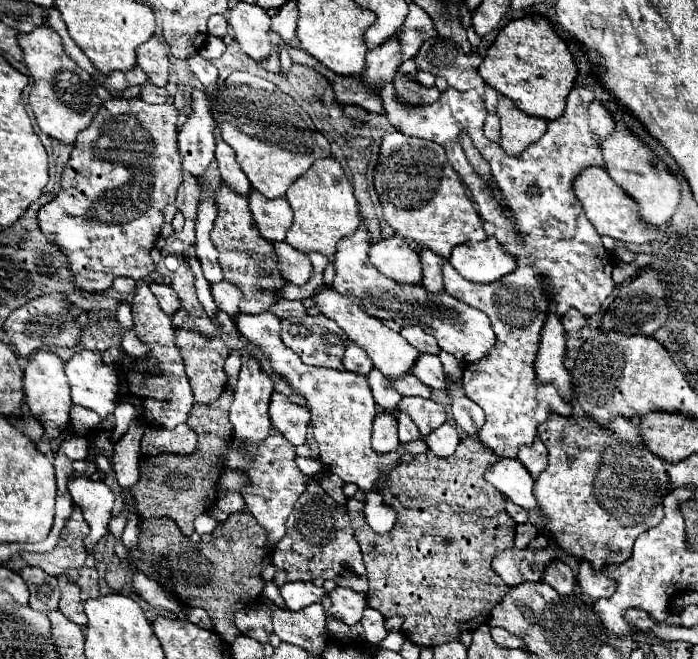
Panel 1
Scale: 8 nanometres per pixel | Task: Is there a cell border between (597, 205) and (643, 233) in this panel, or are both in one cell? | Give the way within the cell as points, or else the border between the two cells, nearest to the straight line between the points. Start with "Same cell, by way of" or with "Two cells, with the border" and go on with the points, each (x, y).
Same cell, by way of (621, 223)

